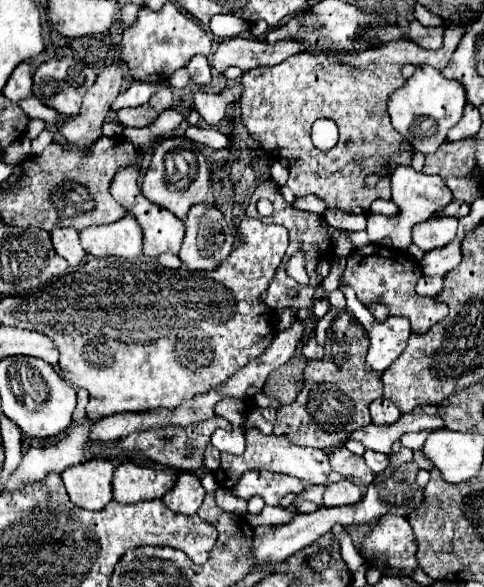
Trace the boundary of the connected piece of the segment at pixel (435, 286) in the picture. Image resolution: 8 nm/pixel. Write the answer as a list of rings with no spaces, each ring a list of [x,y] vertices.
[[[422,276],[416,284],[416,294],[420,294],[420,296],[436,296],[440,290],[442,290],[442,278],[440,276],[432,276],[432,278]]]

